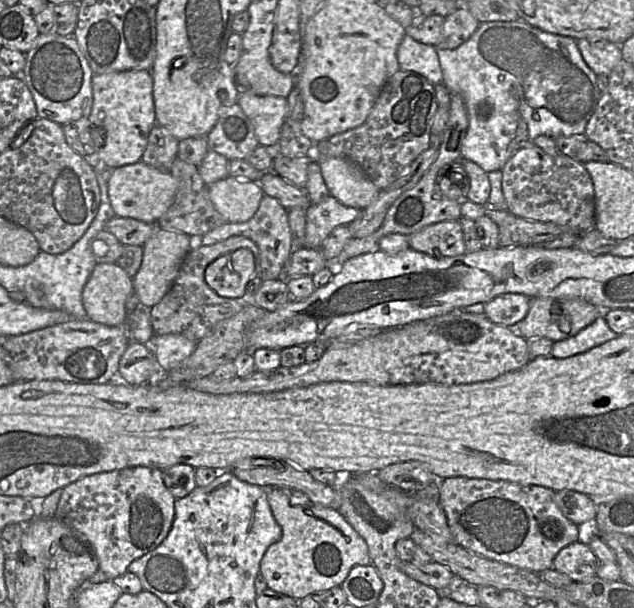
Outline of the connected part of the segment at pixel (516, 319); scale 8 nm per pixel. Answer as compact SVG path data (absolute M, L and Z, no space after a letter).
M501 294L484 304L484 314L490 321L509 327L519 335L518 323L526 317L531 302L532 299L523 294Z

